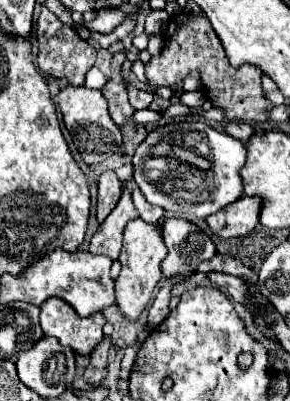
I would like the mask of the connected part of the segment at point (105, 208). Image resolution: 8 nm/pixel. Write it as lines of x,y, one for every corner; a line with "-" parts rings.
105,171
99,179
99,195
97,195
97,219
99,223
105,221
105,217
115,209
123,195
123,185
117,179
115,171

